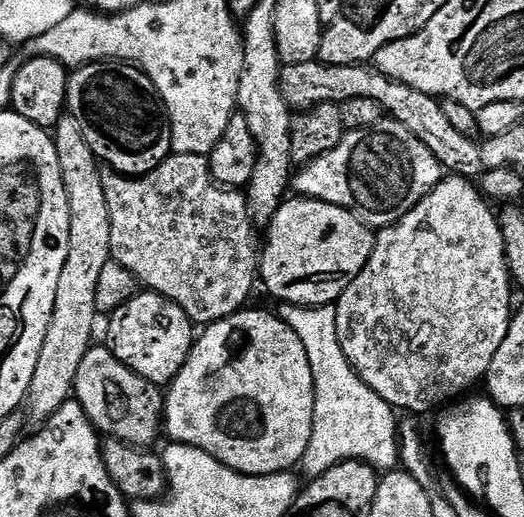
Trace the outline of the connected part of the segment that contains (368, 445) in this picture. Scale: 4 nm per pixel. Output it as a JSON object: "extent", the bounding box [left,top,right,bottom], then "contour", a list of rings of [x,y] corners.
{"extent":[277,305,399,479],"contour":[[[280,305],[277,310],[279,319],[293,332],[297,332],[297,340],[305,344],[305,356],[309,356],[309,368],[313,368],[315,381],[315,411],[313,412],[313,432],[311,443],[305,452],[301,470],[307,473],[308,479],[320,478],[329,468],[342,462],[363,462],[372,466],[377,472],[390,472],[396,469],[399,459],[399,440],[397,437],[396,411],[369,384],[357,376],[357,372],[349,364],[345,352],[341,352],[341,344],[337,340],[337,316],[334,305],[329,306],[289,306]]]}

